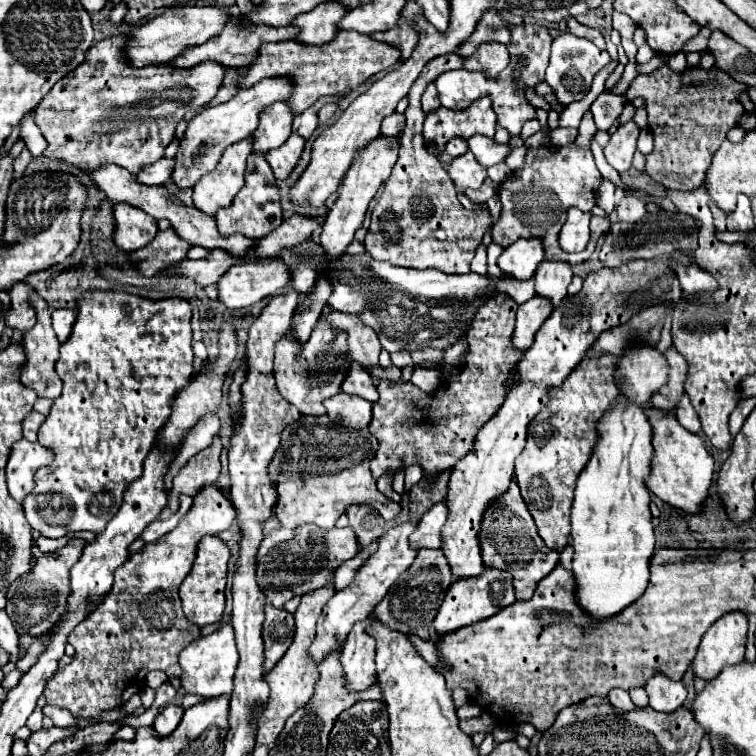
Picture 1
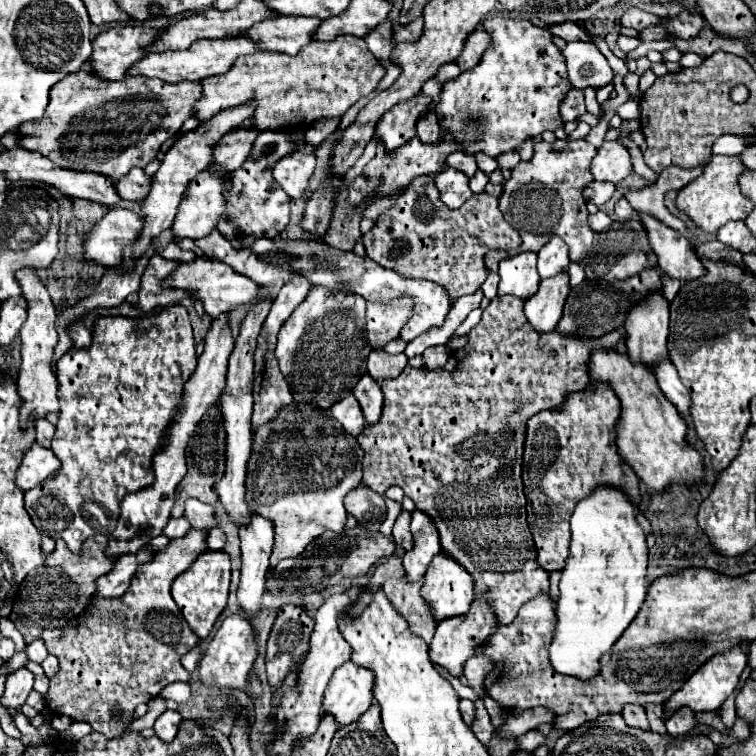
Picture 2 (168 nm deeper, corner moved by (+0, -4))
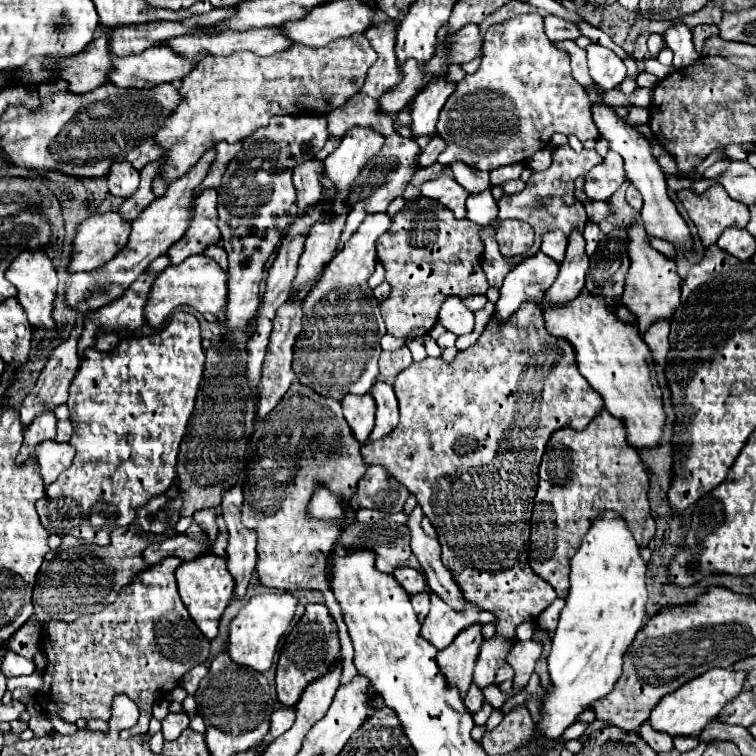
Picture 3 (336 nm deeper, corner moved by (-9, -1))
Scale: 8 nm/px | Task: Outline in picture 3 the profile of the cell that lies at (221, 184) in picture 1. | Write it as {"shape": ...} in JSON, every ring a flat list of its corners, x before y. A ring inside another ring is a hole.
{"shape":[[204,190,196,198,196,212,190,228,186,234,176,240,168,256,172,258,172,264,180,264,184,258,192,254,202,254,206,246,216,244,220,240,220,230,218,230,218,214,216,214,216,204,218,204,218,192,216,190]]}

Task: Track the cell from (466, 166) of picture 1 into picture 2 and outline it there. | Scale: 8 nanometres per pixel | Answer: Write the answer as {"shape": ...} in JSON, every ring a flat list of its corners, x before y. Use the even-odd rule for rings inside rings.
{"shape":[[443,169,435,175,435,187,439,189,439,199,449,209,459,209,469,197,473,197,469,189,469,177,463,173,455,173,455,169]]}

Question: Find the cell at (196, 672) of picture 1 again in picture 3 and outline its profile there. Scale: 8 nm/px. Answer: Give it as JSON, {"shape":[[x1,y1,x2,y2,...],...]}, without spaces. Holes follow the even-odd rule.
{"shape":[[290,594,252,596,236,614,236,618,230,622,228,656,232,658,232,662,252,668,256,672,266,672,272,666,278,640,286,632,294,612,296,612,296,598]]}

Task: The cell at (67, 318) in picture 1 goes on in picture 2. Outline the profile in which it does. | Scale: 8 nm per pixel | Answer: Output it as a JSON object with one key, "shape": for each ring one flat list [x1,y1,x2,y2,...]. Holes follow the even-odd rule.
{"shape":[[83,323,71,325,69,335,71,335,77,349,87,349,91,345,91,329,87,329]]}

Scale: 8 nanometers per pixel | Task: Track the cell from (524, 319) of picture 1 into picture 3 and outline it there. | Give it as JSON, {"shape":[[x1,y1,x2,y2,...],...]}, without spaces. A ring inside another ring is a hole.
{"shape":[[574,230,568,236,568,250,566,258,560,264,560,272,554,280,554,284,544,292,544,298,540,300,542,306,546,304,566,304,574,300,582,288,584,288,584,276,588,270,588,256,584,252,584,238,578,230]]}

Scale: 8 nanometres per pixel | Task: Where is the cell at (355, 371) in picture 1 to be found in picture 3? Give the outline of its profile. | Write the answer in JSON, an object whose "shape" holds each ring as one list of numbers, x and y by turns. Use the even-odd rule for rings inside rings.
{"shape":[[376,382,370,394,376,400,376,426,370,440,378,440,398,426,398,400,394,396,394,388,386,382]]}

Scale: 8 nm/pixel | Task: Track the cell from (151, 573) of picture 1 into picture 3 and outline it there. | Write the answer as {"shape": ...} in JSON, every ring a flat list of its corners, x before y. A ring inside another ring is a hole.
{"shape":[[164,558,164,562,146,568,120,590,118,598,112,604,108,604,98,614,86,614,72,622,48,620,44,624,42,646,44,652,48,654,48,666,42,674,44,688,36,694,38,704,42,706,44,712,58,712,68,722,76,722,78,718,108,720,112,698,116,694,126,694,138,704,140,720,134,728,122,730,120,736,128,738,148,730,154,702,164,698,168,690,178,686,180,678,190,668,194,668,196,664,204,664,210,650,210,642,204,638,198,626,190,622,192,618,178,596,174,572,180,564,182,564,180,558]]}

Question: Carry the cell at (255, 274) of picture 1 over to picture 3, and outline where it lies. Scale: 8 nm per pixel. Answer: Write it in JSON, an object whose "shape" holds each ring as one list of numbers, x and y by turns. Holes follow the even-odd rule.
{"shape":[[196,254,192,258,186,258,180,266,168,266,166,270,162,270,152,286,150,292,150,300,146,306,146,322,156,328,160,326,168,314,178,308,178,306,194,306,198,312,212,312,218,314,224,310,226,304,226,296,228,296,228,274,226,270,222,270,212,258,204,256,204,254]]}

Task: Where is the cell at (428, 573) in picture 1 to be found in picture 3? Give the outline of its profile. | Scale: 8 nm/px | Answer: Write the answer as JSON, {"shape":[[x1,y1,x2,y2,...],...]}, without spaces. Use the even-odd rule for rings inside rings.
{"shape":[[420,592,420,594,414,594,414,596,410,596,410,598,412,598,412,606,414,606,416,614,418,614,418,620,424,622,424,618,426,618,426,614,428,614,428,604,430,604,428,592]]}

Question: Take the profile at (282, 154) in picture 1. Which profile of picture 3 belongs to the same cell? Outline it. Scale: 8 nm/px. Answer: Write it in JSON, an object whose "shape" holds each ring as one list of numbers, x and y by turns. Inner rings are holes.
{"shape":[[308,160,296,166,294,170,294,188,296,188,296,204,298,208,314,206,322,196,320,186,320,174,322,174,322,162,320,160]]}

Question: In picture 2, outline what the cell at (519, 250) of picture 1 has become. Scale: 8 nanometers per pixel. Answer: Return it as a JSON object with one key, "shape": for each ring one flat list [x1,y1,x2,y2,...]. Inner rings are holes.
{"shape":[[519,253,515,257,503,259,499,263,499,277,499,297,531,297,533,293,537,293,541,281,537,275,537,253]]}

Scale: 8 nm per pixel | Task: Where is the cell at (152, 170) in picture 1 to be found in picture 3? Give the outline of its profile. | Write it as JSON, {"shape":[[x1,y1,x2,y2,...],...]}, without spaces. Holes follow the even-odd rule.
{"shape":[[114,162,110,172,108,172,108,188,112,196,120,196,120,198,130,198,140,184,140,174,126,162]]}

